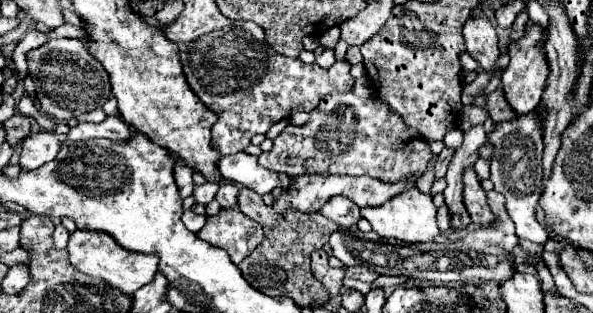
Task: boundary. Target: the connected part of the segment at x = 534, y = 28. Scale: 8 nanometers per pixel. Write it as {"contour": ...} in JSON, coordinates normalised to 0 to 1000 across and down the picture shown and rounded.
{"contour":[[[889,70],[885,96],[882,96],[882,115],[858,141],[862,198],[845,243],[845,268],[848,268],[848,288],[852,288],[855,326],[862,332],[862,345],[875,371],[899,358],[909,339],[912,300],[916,300],[922,249],[926,249],[926,198],[922,198],[916,141],[912,141],[912,115],[919,115],[919,89],[906,70]]]}

